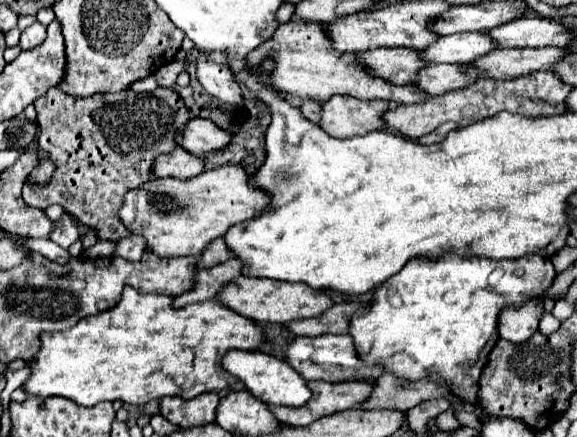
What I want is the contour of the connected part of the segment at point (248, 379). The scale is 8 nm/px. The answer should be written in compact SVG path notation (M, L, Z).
M234 349L224 355L222 367L226 367L226 371L236 375L252 395L256 395L258 399L262 399L268 405L302 407L312 397L308 381L296 369L292 369L290 363L286 363L284 359L278 359L274 355L268 355L264 351L238 351L238 349Z

